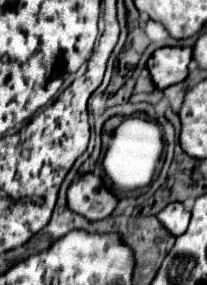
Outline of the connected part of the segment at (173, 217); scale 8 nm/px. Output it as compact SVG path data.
M169 203L161 213L157 213L159 217L159 223L173 235L173 237L179 237L185 233L187 225L189 225L189 219L191 219L191 213L183 209L181 203Z

